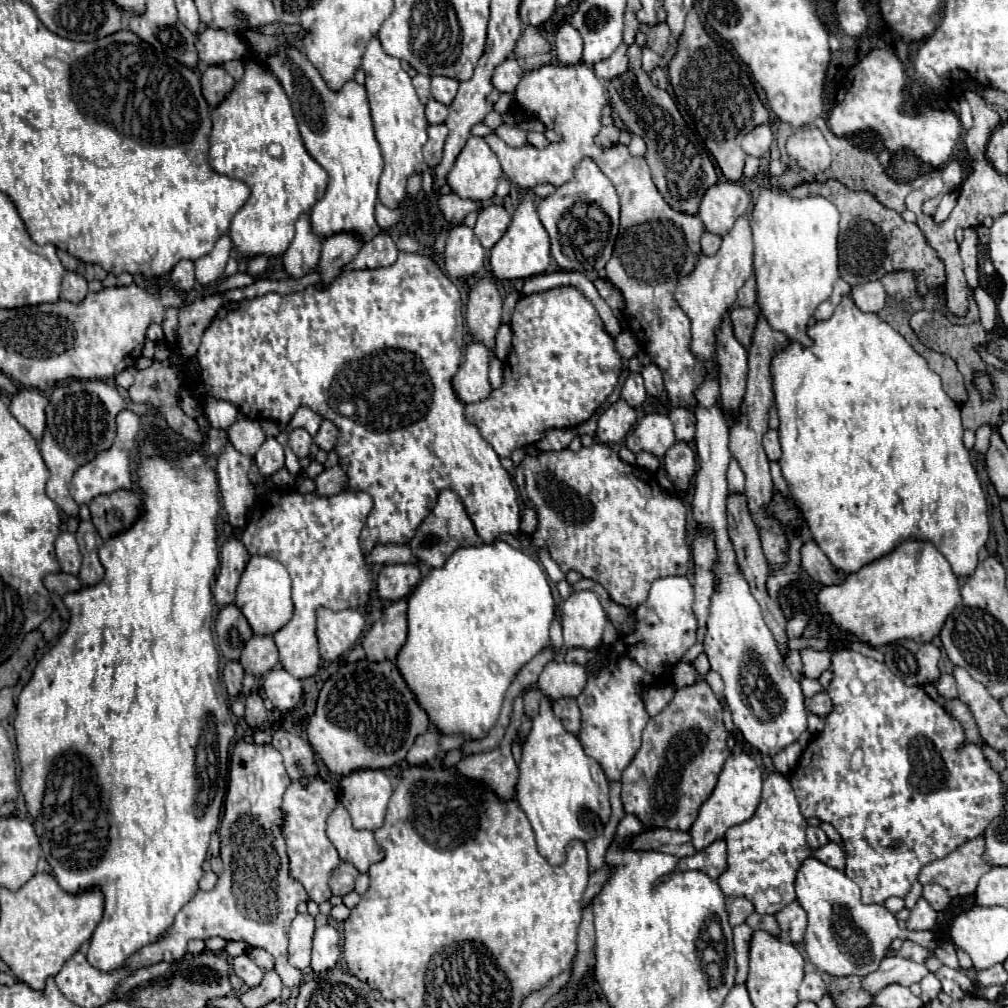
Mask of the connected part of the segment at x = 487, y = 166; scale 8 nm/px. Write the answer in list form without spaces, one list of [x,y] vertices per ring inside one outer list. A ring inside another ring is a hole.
[[[469,137],[447,177],[447,183],[453,193],[463,199],[489,201],[501,179],[503,169],[485,139]]]

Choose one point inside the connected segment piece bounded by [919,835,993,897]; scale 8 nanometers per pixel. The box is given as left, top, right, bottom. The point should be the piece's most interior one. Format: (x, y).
(958, 873)

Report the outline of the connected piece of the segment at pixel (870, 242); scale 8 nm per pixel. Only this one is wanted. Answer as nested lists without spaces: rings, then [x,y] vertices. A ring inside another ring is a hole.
[[[829,179],[825,183],[803,183],[789,191],[791,197],[821,195],[837,207],[841,213],[839,229],[839,273],[849,285],[861,285],[875,281],[891,271],[911,271],[917,277],[917,293],[923,297],[937,287],[945,287],[945,267],[937,251],[927,243],[925,235],[915,223],[901,219],[897,211],[885,209],[871,193],[851,191],[843,183]]]

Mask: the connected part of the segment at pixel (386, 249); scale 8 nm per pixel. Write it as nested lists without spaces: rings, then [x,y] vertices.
[[[379,233],[369,243],[365,243],[359,251],[359,255],[345,267],[345,269],[375,269],[375,267],[387,267],[397,261],[397,247],[393,239],[387,233]]]

